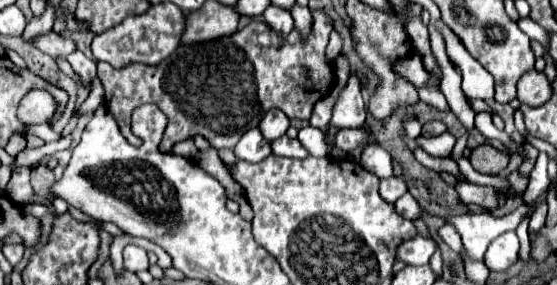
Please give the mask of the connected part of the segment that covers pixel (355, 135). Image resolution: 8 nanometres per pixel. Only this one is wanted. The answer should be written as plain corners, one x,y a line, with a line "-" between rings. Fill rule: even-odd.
353,128
353,130
339,130
339,134
335,136
335,146
349,152
353,148
359,148
361,144
365,144
367,140
367,132
361,128

